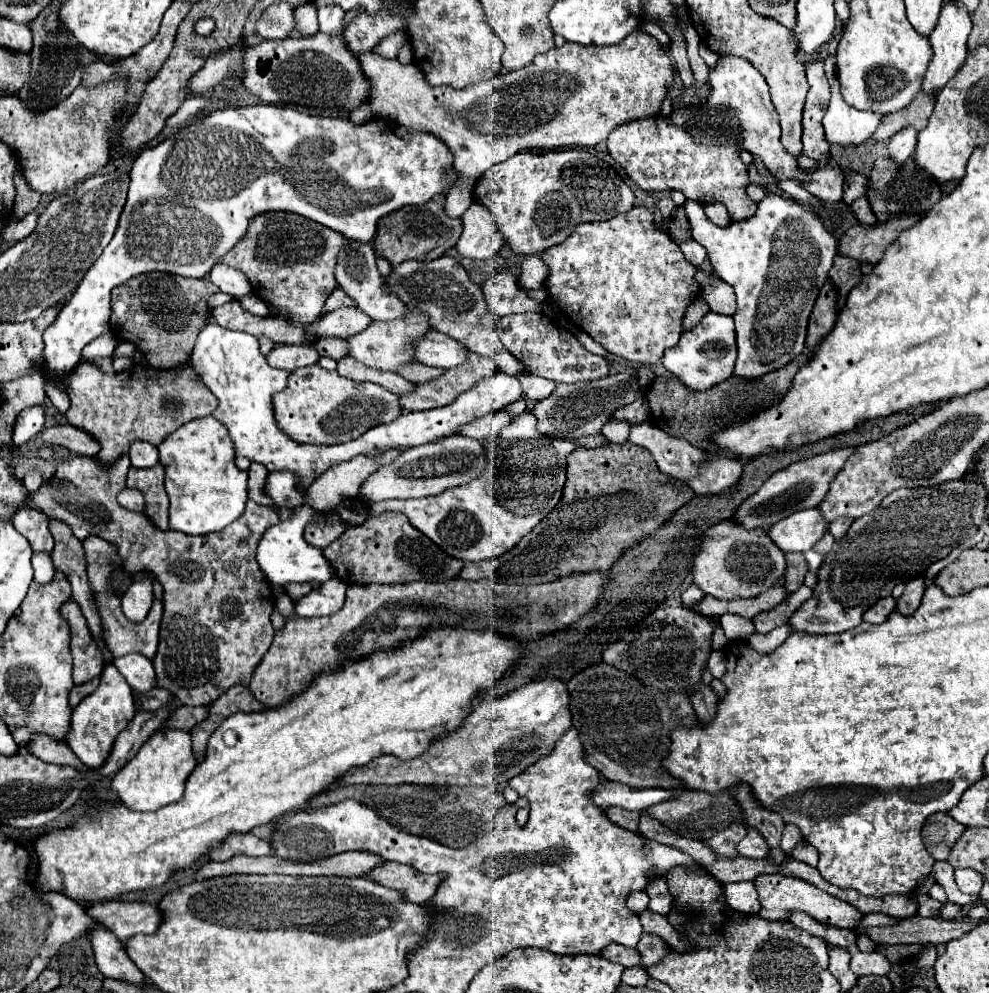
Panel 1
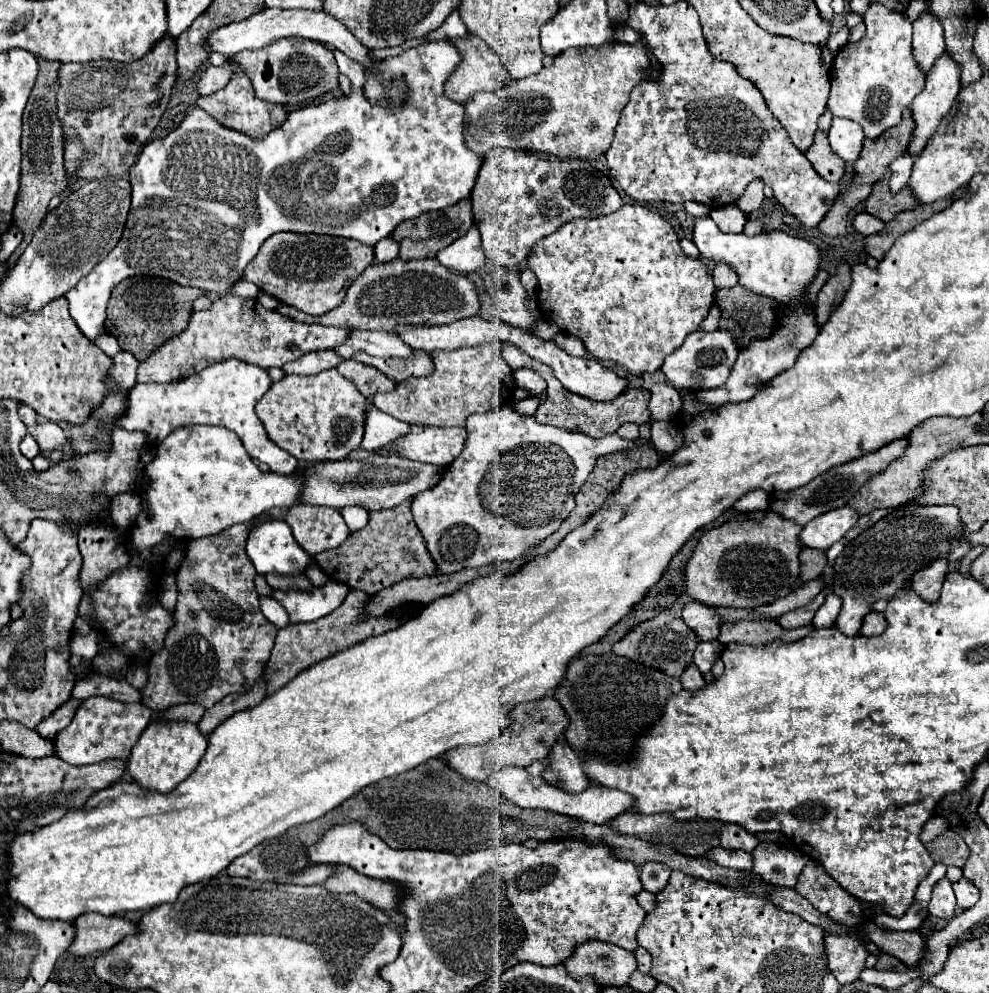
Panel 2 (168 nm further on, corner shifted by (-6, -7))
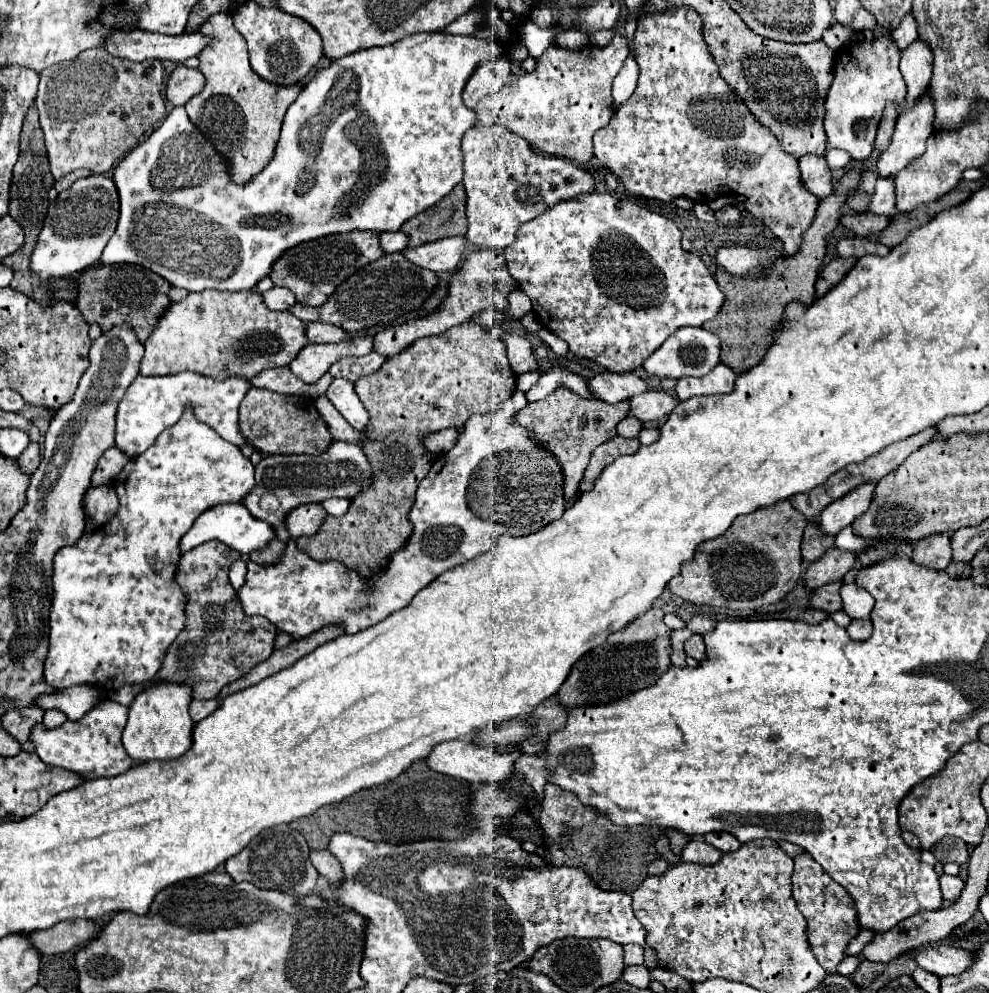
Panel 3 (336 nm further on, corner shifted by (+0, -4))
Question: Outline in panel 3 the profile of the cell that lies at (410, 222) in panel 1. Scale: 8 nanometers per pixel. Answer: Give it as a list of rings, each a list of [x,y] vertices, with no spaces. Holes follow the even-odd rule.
[[[459,183],[445,199],[435,207],[411,217],[403,231],[409,235],[409,245],[423,245],[427,241],[437,241],[443,237],[465,235],[467,217],[465,217],[465,189]]]

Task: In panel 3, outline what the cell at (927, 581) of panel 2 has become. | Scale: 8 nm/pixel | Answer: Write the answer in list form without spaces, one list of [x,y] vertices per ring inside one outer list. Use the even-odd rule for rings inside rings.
[[[949,533],[941,535],[927,535],[925,539],[915,541],[913,559],[919,565],[933,567],[937,571],[943,571],[951,563],[951,545],[949,545]]]

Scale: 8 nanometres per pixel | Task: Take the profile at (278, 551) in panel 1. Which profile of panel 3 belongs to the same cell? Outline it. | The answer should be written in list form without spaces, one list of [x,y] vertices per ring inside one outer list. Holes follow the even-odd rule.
[[[221,503],[221,505],[215,505],[215,507],[207,509],[207,511],[203,511],[203,513],[199,515],[199,519],[195,519],[193,527],[191,527],[191,529],[183,535],[183,539],[181,539],[181,551],[185,553],[185,551],[189,551],[191,547],[197,547],[197,545],[201,545],[201,543],[207,543],[207,541],[217,539],[217,541],[229,545],[231,549],[235,549],[235,551],[247,555],[247,553],[251,553],[251,551],[255,551],[255,549],[263,549],[263,547],[271,541],[271,535],[275,535],[273,527],[267,525],[267,523],[263,523],[261,519],[255,519],[255,517],[243,507],[243,503]]]

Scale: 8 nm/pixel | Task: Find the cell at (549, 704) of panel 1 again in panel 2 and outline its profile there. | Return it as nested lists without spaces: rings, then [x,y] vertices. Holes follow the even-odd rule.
[[[545,696],[527,704],[517,704],[509,712],[511,724],[505,726],[493,740],[489,740],[485,746],[461,746],[455,750],[449,750],[441,760],[455,772],[459,772],[465,780],[475,782],[487,782],[487,778],[493,776],[495,770],[505,766],[517,766],[527,768],[535,760],[543,760],[549,756],[551,746],[565,734],[569,726],[569,718],[563,710],[563,706],[553,698]]]

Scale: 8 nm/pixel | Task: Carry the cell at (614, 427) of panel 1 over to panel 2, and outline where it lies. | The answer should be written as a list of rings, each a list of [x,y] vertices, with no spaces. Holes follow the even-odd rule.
[[[623,424],[623,426],[619,426],[619,430],[617,430],[617,436],[621,436],[621,438],[627,438],[627,440],[637,440],[639,438],[639,426],[637,424]]]

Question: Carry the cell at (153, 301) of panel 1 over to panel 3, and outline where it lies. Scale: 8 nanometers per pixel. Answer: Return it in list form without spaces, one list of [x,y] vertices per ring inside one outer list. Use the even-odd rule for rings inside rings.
[[[99,265],[91,271],[81,271],[79,299],[75,307],[83,313],[87,323],[99,323],[103,331],[119,323],[131,323],[141,341],[147,339],[151,327],[159,321],[159,315],[169,307],[169,283],[149,269],[139,265]]]

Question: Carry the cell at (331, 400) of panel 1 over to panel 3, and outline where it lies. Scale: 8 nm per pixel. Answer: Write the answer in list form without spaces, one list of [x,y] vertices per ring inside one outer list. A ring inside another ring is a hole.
[[[249,389],[245,399],[241,401],[239,407],[239,431],[245,437],[247,443],[251,443],[251,447],[259,447],[259,451],[263,451],[265,455],[271,453],[311,453],[311,455],[319,455],[325,453],[325,447],[331,445],[331,435],[327,431],[327,425],[323,423],[323,417],[317,415],[315,407],[309,403],[307,397],[297,397],[297,395],[283,395],[283,393],[275,393],[269,389]]]

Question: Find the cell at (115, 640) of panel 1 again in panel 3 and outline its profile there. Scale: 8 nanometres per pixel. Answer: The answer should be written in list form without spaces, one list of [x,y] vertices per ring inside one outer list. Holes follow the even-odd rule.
[[[115,447],[107,449],[105,455],[99,459],[99,465],[95,469],[95,475],[93,475],[93,485],[105,485],[105,483],[111,483],[115,479],[115,475],[119,475],[119,471],[125,467],[129,459]]]

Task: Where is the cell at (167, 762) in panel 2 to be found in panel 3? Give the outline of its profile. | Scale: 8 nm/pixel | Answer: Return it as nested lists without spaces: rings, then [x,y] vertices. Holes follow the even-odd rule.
[[[153,683],[143,689],[129,705],[129,719],[123,729],[123,747],[135,761],[163,759],[171,761],[181,757],[191,747],[193,721],[189,717],[191,687],[183,683]]]

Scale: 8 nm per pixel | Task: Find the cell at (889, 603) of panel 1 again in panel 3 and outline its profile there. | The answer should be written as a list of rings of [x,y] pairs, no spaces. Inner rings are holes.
[[[853,619],[851,625],[847,627],[849,637],[855,639],[855,641],[865,641],[865,639],[871,635],[871,631],[873,631],[873,627],[871,627],[871,621],[869,621],[869,619],[865,619],[865,621]]]

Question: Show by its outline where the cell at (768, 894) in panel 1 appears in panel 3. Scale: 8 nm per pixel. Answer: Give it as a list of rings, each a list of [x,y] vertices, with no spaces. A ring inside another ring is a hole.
[[[941,943],[941,945],[929,945],[917,949],[915,961],[925,971],[935,973],[937,977],[945,977],[945,975],[959,975],[967,971],[973,963],[973,953]]]

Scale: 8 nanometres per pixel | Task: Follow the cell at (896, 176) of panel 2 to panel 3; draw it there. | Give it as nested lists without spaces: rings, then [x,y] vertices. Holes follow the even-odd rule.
[[[877,179],[877,187],[871,197],[871,203],[867,205],[867,213],[875,213],[875,215],[895,215],[897,213],[893,179]]]

